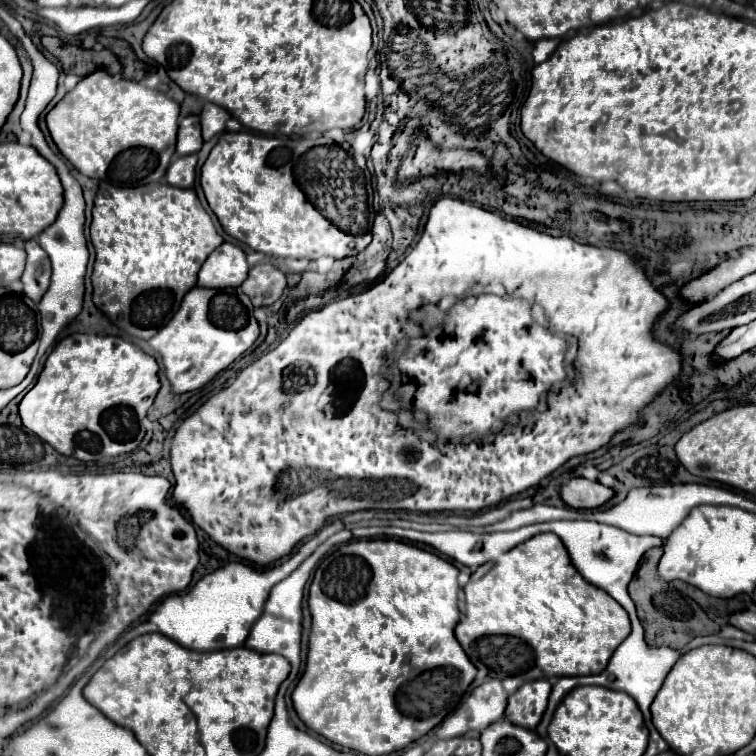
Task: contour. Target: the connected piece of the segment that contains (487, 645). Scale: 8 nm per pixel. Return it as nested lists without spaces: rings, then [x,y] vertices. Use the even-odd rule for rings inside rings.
[[[554,533],[534,535],[496,561],[480,565],[464,587],[464,603],[466,611],[454,633],[468,659],[476,667],[486,667],[494,673],[504,671],[504,675],[518,675],[524,681],[602,673],[614,649],[630,633],[630,621],[624,607],[576,573],[562,541]]]

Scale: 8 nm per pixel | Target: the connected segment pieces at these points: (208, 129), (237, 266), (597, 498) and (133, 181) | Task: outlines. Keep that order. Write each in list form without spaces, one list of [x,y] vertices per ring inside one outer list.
[[[204,103],[200,121],[202,121],[202,137],[204,141],[210,141],[214,135],[222,133],[226,129],[226,121],[230,119],[230,113],[214,103]]]
[[[222,243],[204,261],[198,273],[198,285],[204,287],[238,287],[248,277],[246,253],[232,243]]]
[[[582,477],[570,479],[566,485],[562,485],[560,489],[560,497],[562,501],[572,507],[572,509],[594,509],[604,505],[610,497],[614,495],[614,491],[598,481],[588,481]]]
[[[98,69],[48,111],[46,125],[58,151],[80,173],[120,187],[138,187],[164,179],[176,147],[178,115],[180,105],[164,93],[128,79],[116,81]]]

